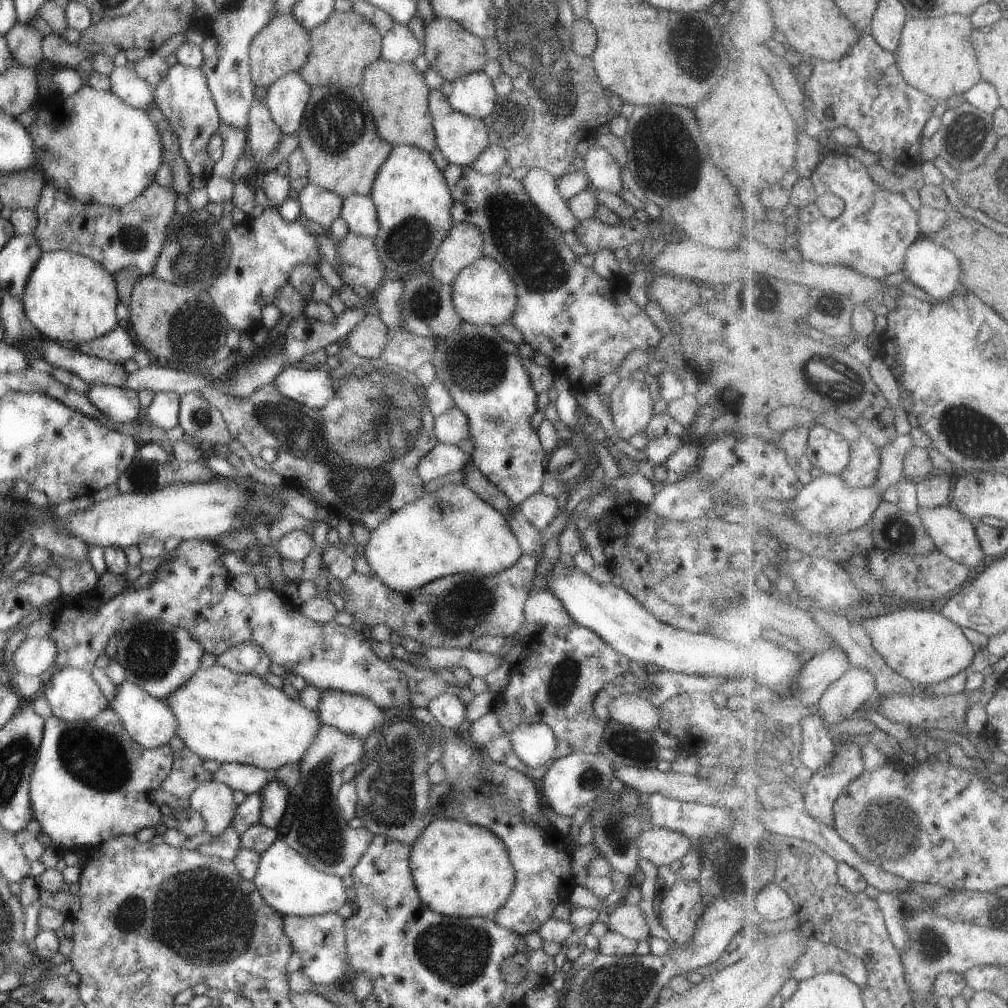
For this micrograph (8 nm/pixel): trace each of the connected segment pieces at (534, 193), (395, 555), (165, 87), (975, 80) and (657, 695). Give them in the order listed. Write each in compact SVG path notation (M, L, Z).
M529 169L521 181L530 202L544 214L542 218L550 220L560 232L570 232L580 224L568 208L568 201L562 198L558 181L552 174L543 169Z
M464 483L446 484L435 492L424 493L414 504L404 506L371 530L368 542L359 550L371 568L370 574L400 594L456 573L494 576L512 568L523 553L504 515Z
M176 63L170 66L166 78L155 87L154 98L156 98L158 112L168 119L172 132L178 137L180 154L186 161L188 172L193 177L207 178L215 164L208 152L208 142L214 134L218 133L221 118L206 84L206 76L198 68Z
M961 14L934 19L910 17L897 53L904 78L912 86L939 98L940 102L966 94L970 88L985 80L974 44L975 30L973 18Z
M664 668L655 673L646 672L645 678L630 677L630 680L638 686L635 694L649 700L655 707L662 706L666 700L684 692L698 691L717 695L720 686L727 681L726 678L672 672Z

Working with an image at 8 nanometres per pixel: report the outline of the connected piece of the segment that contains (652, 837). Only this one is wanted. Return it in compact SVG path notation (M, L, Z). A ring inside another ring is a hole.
M656 826L646 828L636 839L639 858L652 862L656 868L681 860L692 846L684 834Z

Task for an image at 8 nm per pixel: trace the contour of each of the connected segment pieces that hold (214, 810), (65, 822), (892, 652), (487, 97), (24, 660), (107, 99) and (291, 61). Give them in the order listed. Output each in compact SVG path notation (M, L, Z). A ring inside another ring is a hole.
M208 780L192 792L189 807L198 812L206 822L204 832L209 837L216 838L230 826L238 805L232 788Z
M110 708L89 721L68 722L58 717L48 717L28 782L32 818L40 824L40 830L48 835L51 846L60 853L84 846L96 848L118 836L134 836L144 828L168 826L170 820L164 818L150 794L168 778L174 762L173 753L170 745L147 749L134 742L118 714Z
M901 603L896 611L888 615L870 617L864 623L870 636L874 639L876 648L886 658L888 664L906 678L922 685L938 684L964 672L964 670L969 670L976 660L976 654L978 654L976 646L966 636L963 626L950 620L950 618L946 618L944 613L933 612L923 605Z
M483 70L460 76L458 80L444 81L440 90L456 112L478 120L494 112L499 97L493 80Z
M48 633L40 638L26 637L12 656L10 672L20 668L24 676L45 677L53 670L56 656L56 640L48 636Z
M84 85L80 90L77 90L73 95L68 98L58 98L54 95L43 98L39 97L34 105L31 107L32 110L36 110L36 122L30 124L26 127L34 146L36 146L36 154L38 154L38 166L41 166L43 174L45 175L45 180L48 185L62 190L62 192L67 192L68 196L76 198L78 202L83 202L84 204L97 204L102 206L122 208L125 204L128 204L131 200L134 200L139 194L142 194L143 190L146 190L150 184L154 183L154 176L160 166L163 165L162 156L164 156L164 147L162 146L162 139L160 138L160 133L156 126L154 126L154 119L140 108L134 108L123 100L120 100L112 91L99 91L91 86Z
M290 12L277 15L258 32L249 46L252 82L255 86L270 88L288 73L298 73L310 57L311 39L308 31Z

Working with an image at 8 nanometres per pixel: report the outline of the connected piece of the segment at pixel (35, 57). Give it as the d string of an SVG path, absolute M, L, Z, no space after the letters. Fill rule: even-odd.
M16 22L6 34L4 38L8 44L14 60L26 68L35 68L45 65L42 52L42 43L44 34L40 30L36 30L34 26Z

